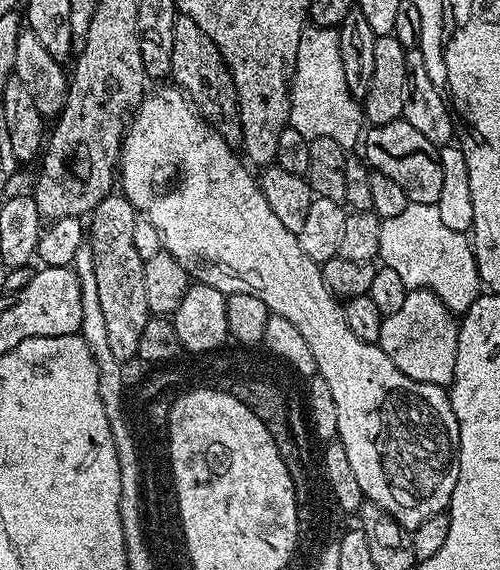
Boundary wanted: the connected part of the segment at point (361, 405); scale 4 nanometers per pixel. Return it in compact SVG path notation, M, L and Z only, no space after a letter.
M168 85L168 87L161 88L160 91L153 92L152 95L150 92L143 102L134 108L133 114L130 116L125 128L123 146L119 149L117 164L117 175L121 180L121 193L135 206L136 212L140 216L145 217L148 223L155 226L163 242L163 250L169 252L187 270L187 274L192 280L205 285L213 285L213 289L217 289L226 296L249 293L261 297L261 301L265 301L270 314L285 317L289 321L293 321L293 325L297 325L297 330L301 333L301 337L305 337L305 342L313 353L317 374L329 384L329 389L333 392L333 402L337 404L337 429L339 430L337 441L345 449L345 454L349 456L349 466L357 476L357 485L361 485L364 500L385 509L401 526L414 529L417 525L421 525L421 521L429 521L429 517L450 508L453 489L457 485L459 430L448 392L432 383L422 383L405 377L405 373L401 373L401 369L397 369L397 365L393 365L393 361L389 361L389 357L379 348L378 343L361 341L361 337L357 337L357 333L353 333L353 329L349 329L340 300L336 299L325 285L320 264L314 263L305 254L305 249L301 249L298 234L285 229L285 225L281 225L281 221L273 214L273 209L269 209L269 201L265 201L256 176L247 172L248 164L238 154L235 156L231 151L234 151L232 144L225 142L221 133L217 133L214 127L210 127L199 116L199 112L192 107L190 99L178 87Z

